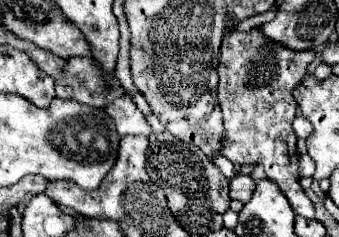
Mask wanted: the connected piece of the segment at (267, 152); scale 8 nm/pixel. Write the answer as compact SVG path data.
M258 30L230 32L220 48L218 66L218 104L224 114L224 140L220 154L234 164L260 164L266 176L278 184L288 198L292 210L304 218L314 218L314 204L300 188L298 150L292 120L298 112L294 98L296 86L306 74L306 66L314 60L314 52L290 52L270 42Z

